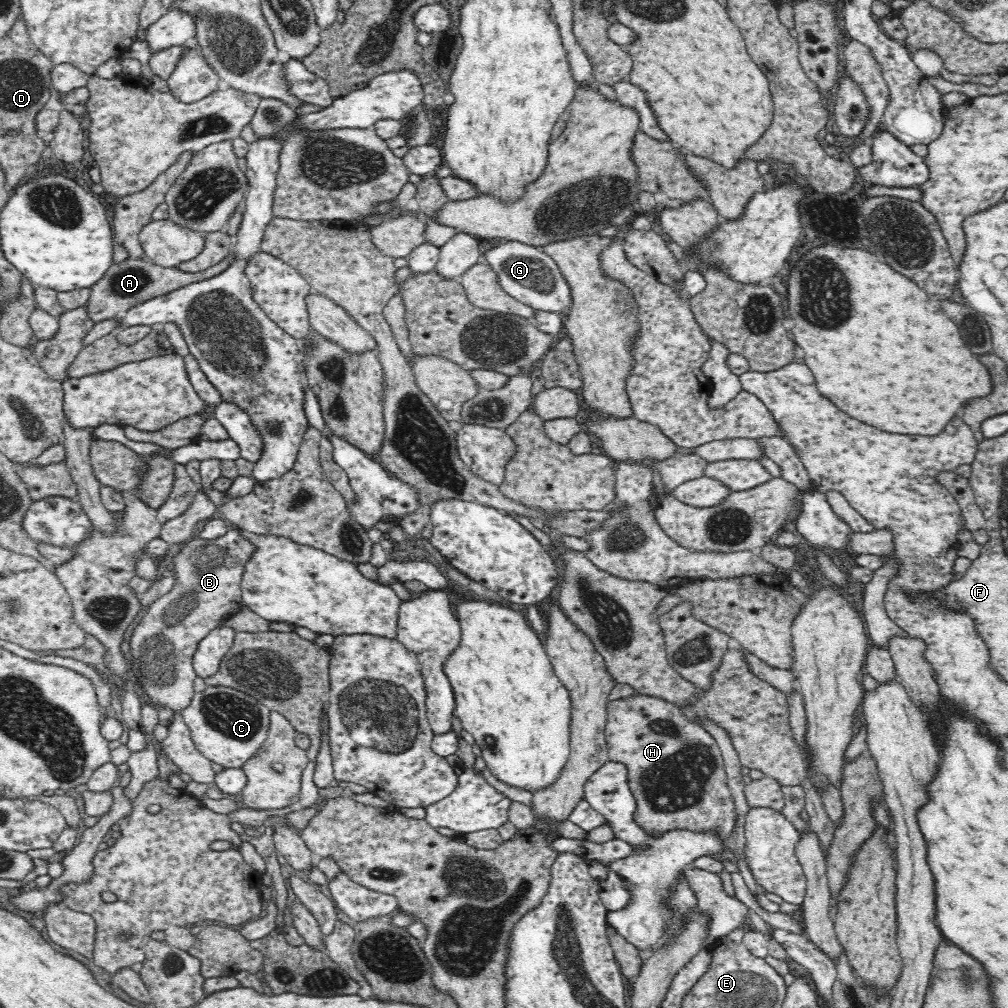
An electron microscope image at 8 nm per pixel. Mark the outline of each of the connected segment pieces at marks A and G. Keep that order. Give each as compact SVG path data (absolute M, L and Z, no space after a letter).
M231 254L210 268L190 273L182 272L178 267L164 268L142 257L129 256L120 262L113 261L108 270L102 275L102 278L91 286L91 295L87 302L90 318L96 323L110 318L120 318L128 309L141 302L168 294L183 286L192 284L192 282L200 282L220 274L222 270L228 268L230 262L232 262Z
M507 241L484 252L482 259L496 273L496 281L506 294L536 311L564 314L572 306L572 297L564 275L550 255L539 247L518 241Z

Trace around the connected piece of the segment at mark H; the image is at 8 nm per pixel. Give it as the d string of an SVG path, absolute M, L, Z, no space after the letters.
M636 695L635 697L628 697L627 699L607 702L607 721L603 731L605 739L607 740L609 761L620 762L626 765L628 771L628 786L630 787L630 791L632 791L632 796L635 798L635 808L632 817L634 817L634 821L637 827L640 827L640 830L644 831L648 837L661 837L664 833L673 830L690 830L698 831L698 833L710 831L710 833L716 833L718 839L722 841L724 848L722 848L720 852L712 852L710 857L722 860L722 862L730 861L737 863L739 859L737 852L734 852L734 849L730 848L728 844L729 838L733 835L736 826L738 826L738 820L734 799L730 787L728 786L724 759L720 747L717 745L717 741L701 724L688 721L688 719L682 715L680 707L676 707L676 705L667 700L650 695Z

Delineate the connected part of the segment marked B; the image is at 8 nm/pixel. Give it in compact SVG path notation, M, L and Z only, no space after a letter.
M236 527L214 540L190 538L184 543L182 549L174 556L175 584L170 593L164 594L158 600L146 606L146 614L142 614L142 620L132 633L129 641L130 666L133 678L142 687L143 701L147 701L156 708L169 708L175 713L180 713L190 706L194 699L194 681L196 673L192 666L192 656L202 642L202 638L219 627L221 621L230 612L242 609L244 604L241 595L241 579L246 564L250 561L255 547L248 539L242 539L242 535L236 531Z

